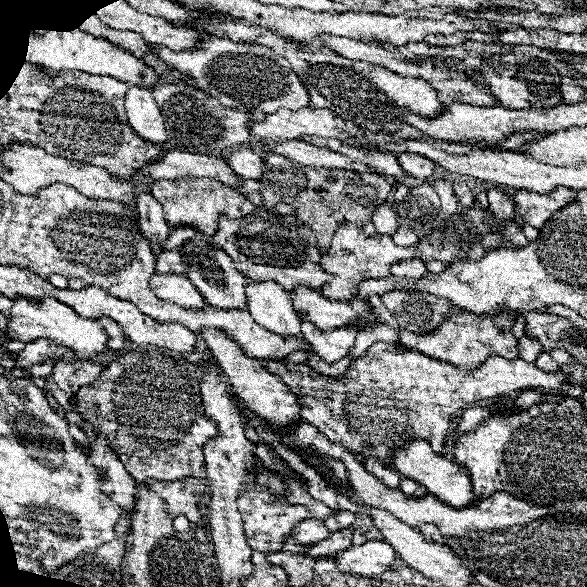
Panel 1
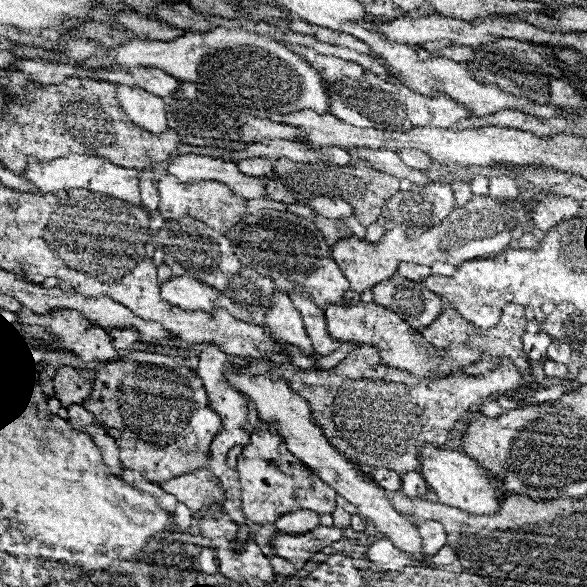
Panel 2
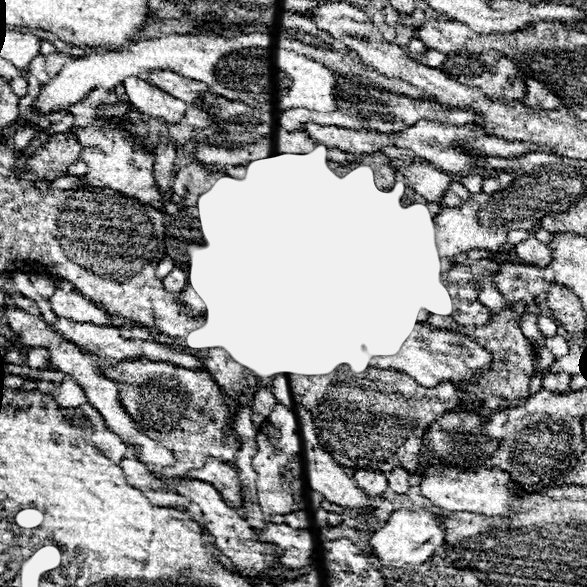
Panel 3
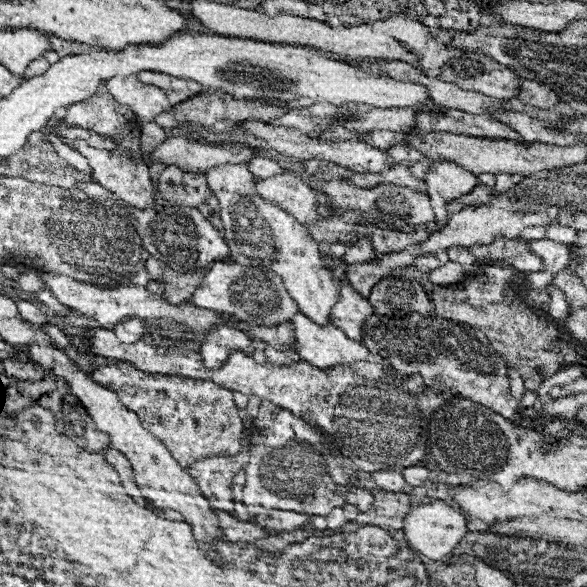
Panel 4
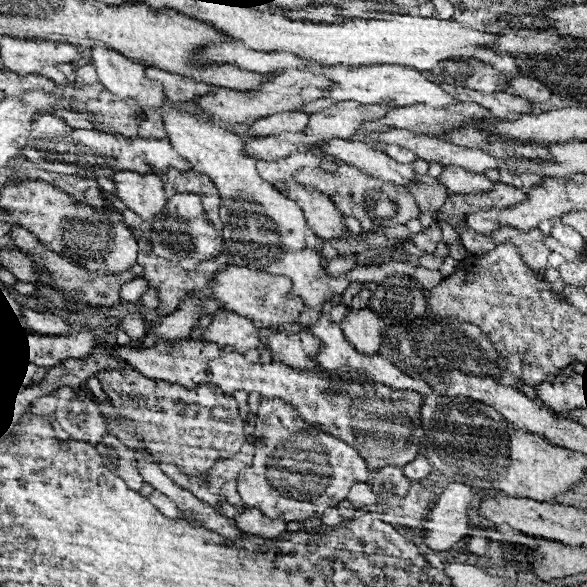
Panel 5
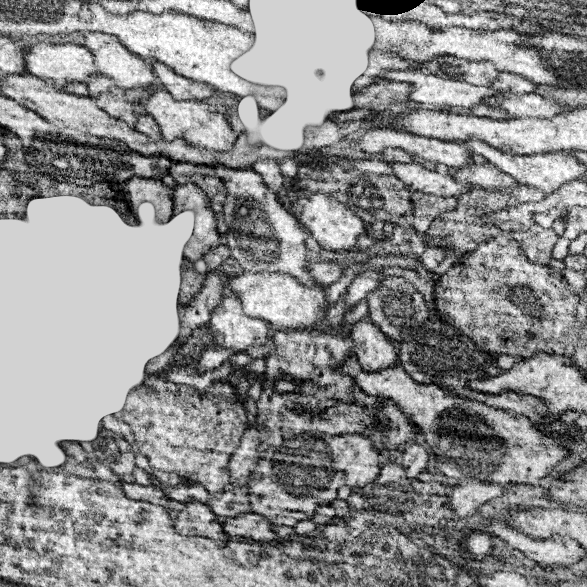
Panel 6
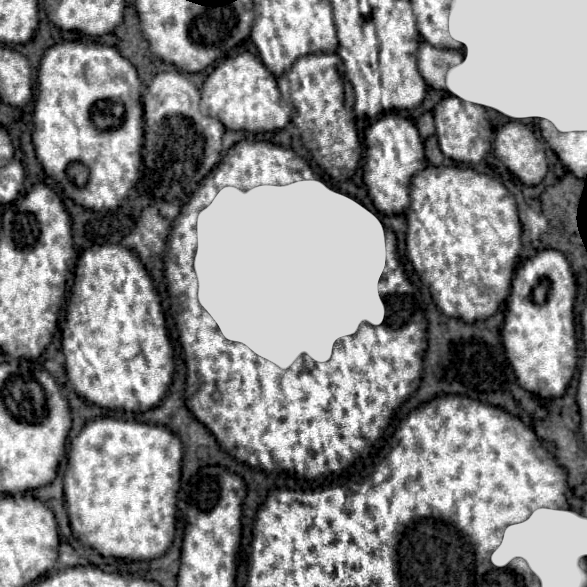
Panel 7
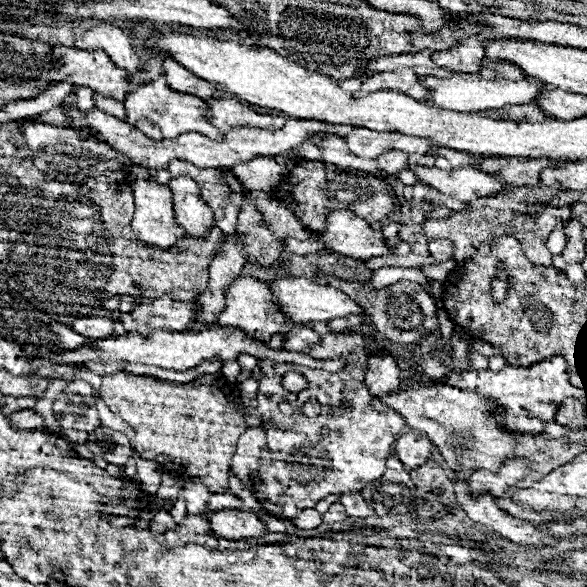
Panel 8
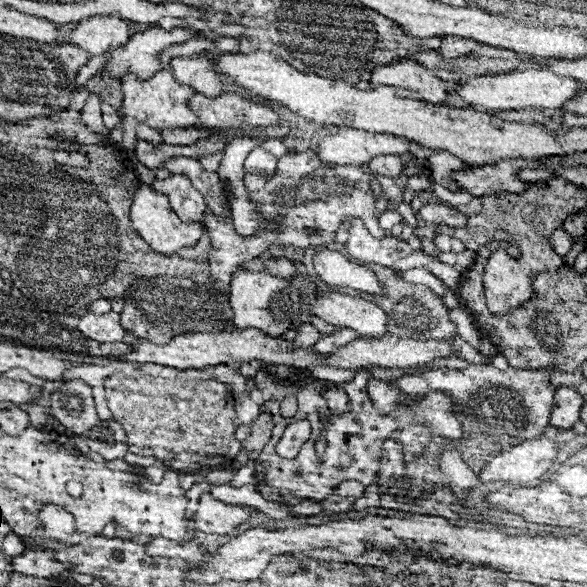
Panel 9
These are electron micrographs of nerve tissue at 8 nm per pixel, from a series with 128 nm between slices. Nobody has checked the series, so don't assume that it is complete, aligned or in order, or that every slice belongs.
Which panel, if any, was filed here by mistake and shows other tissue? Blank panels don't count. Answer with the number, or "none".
7

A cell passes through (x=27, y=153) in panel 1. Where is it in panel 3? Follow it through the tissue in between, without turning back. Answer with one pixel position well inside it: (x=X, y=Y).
(x=114, y=162)

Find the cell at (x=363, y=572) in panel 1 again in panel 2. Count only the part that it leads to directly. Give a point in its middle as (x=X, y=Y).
(x=383, y=553)

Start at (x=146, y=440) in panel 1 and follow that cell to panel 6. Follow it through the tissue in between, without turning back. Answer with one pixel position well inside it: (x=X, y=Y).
(x=194, y=433)

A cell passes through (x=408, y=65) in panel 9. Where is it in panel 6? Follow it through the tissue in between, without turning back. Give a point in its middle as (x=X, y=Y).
(x=382, y=96)

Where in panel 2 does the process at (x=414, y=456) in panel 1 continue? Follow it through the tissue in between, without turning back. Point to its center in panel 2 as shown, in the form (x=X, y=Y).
(x=458, y=481)

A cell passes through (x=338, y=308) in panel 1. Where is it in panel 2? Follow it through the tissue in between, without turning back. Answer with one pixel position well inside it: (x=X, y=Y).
(x=365, y=323)

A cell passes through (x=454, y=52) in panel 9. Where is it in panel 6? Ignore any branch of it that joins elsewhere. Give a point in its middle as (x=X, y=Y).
(x=478, y=74)

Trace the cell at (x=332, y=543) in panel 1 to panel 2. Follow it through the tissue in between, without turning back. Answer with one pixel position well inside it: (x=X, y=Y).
(x=299, y=550)

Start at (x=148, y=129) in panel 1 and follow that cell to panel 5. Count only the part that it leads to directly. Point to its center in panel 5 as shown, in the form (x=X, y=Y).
(x=125, y=79)

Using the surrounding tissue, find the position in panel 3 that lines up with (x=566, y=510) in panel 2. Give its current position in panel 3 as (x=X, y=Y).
(x=557, y=511)

